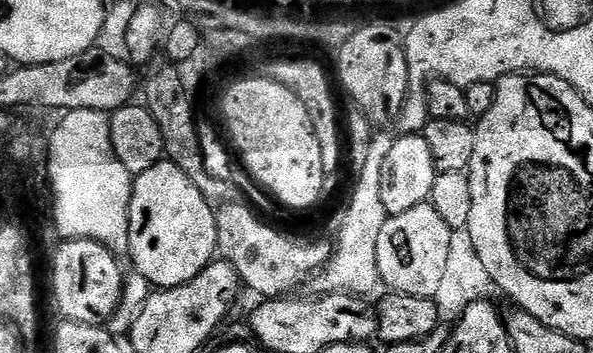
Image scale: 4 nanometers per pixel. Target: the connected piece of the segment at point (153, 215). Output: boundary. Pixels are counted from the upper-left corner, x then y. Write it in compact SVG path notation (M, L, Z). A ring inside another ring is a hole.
M167 159L158 162L150 171L135 174L130 199L130 243L128 257L132 261L131 268L141 273L149 286L157 290L178 287L182 283L190 283L204 268L212 264L218 250L218 227L216 226L216 209L213 202L198 191L198 187L174 162Z

